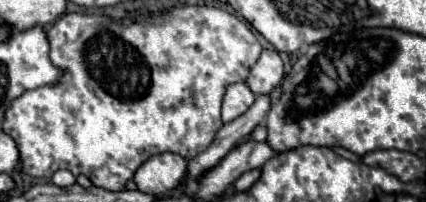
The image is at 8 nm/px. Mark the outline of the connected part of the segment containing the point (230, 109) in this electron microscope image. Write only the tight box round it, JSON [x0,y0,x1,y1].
[222,83,254,123]

